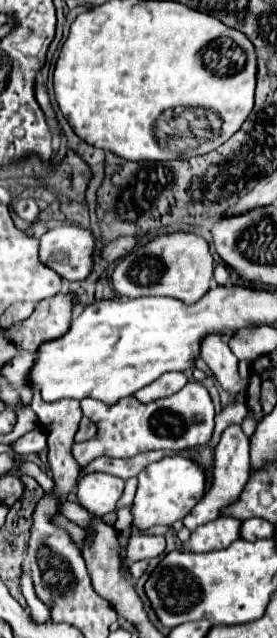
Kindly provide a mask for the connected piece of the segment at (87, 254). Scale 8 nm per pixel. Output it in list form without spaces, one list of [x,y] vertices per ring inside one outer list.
[[[59,226],[41,236],[39,256],[43,264],[65,280],[85,280],[93,270],[95,236],[81,226]]]

